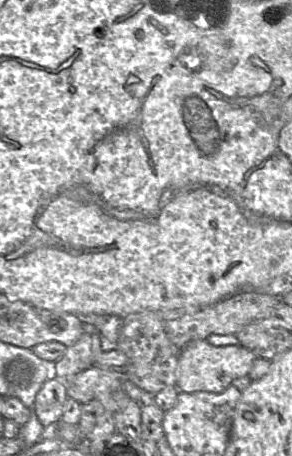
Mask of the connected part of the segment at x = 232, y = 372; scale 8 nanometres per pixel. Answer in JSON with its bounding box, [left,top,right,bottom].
[177,340,257,393]

